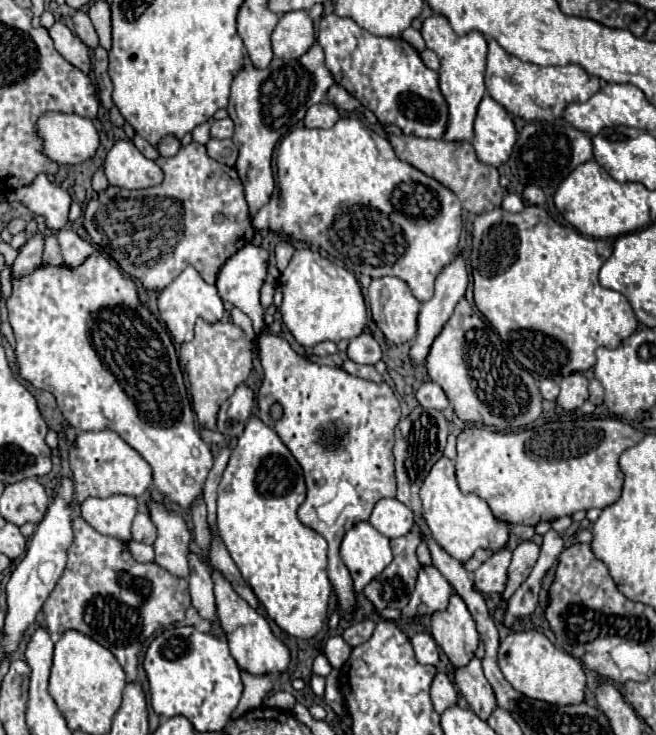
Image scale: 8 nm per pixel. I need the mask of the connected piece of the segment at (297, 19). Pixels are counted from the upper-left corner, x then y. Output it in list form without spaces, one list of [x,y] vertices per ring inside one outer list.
[[[305,10],[283,14],[271,42],[275,56],[281,60],[297,60],[297,56],[303,56],[315,42],[313,20]]]

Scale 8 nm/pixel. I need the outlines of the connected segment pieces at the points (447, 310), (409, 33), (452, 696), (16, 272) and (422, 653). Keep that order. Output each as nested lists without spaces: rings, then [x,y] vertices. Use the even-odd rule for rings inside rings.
[[[457,252],[455,258],[437,274],[437,280],[435,280],[435,294],[431,300],[423,302],[421,306],[421,312],[419,312],[419,330],[417,330],[417,338],[415,342],[411,344],[411,358],[415,362],[423,362],[425,356],[429,354],[429,348],[431,348],[431,342],[435,340],[435,336],[441,332],[443,324],[449,320],[449,316],[453,314],[457,302],[465,296],[465,288],[469,284],[469,276],[467,276],[467,262],[465,262],[465,256],[463,252]]]
[[[407,28],[407,30],[403,32],[403,38],[405,38],[417,52],[423,52],[423,50],[425,50],[425,42],[423,42],[423,36],[421,36],[419,30]]]
[[[439,672],[435,676],[433,686],[431,686],[431,700],[433,700],[433,706],[435,706],[437,714],[445,712],[445,708],[455,706],[455,702],[457,702],[457,690],[455,690],[453,682],[447,678],[447,674]]]
[[[35,234],[27,240],[27,244],[19,250],[19,256],[11,264],[11,278],[27,276],[33,272],[33,268],[41,266],[41,254],[43,254],[43,234]]]
[[[419,632],[411,638],[411,644],[413,644],[413,650],[415,650],[415,656],[421,664],[431,664],[431,666],[437,666],[439,662],[439,648],[433,640],[433,636],[429,632]]]

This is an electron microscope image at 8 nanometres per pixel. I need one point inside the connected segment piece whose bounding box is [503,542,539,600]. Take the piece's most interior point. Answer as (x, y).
(524, 556)

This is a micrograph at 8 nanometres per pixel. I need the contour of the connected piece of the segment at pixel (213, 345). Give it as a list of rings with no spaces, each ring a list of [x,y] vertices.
[[[197,320],[195,338],[183,344],[179,350],[179,364],[185,368],[189,376],[193,410],[197,414],[197,422],[213,430],[217,422],[219,406],[235,392],[239,384],[243,384],[249,378],[249,372],[253,368],[251,340],[247,340],[243,330],[235,326],[233,322],[209,324],[205,320]]]

